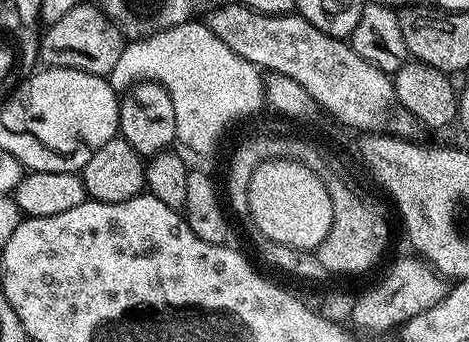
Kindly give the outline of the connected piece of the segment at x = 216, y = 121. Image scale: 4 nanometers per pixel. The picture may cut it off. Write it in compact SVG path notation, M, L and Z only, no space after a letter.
M201 19L179 23L150 37L130 40L119 55L119 60L115 63L115 69L111 74L116 88L121 91L132 89L139 81L154 81L165 88L175 103L177 141L185 144L193 153L211 152L232 121L237 121L240 117L249 117L260 105L266 104L266 82L261 76L263 73L260 68L241 58L231 47L221 42L209 29L208 24Z

